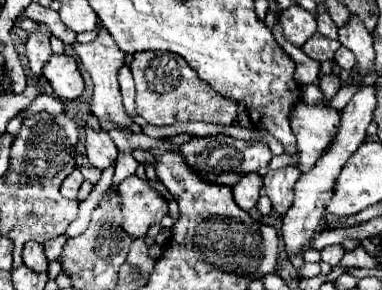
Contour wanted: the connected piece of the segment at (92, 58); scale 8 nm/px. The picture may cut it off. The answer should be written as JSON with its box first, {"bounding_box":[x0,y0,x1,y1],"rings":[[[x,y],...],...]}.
{"bounding_box":[74,26,130,132],"rings":[[[100,26],[100,32],[98,32],[94,42],[90,42],[90,44],[78,44],[76,42],[74,50],[76,50],[78,58],[82,60],[84,70],[92,76],[92,82],[94,82],[94,94],[90,98],[92,114],[96,114],[98,118],[112,120],[118,124],[120,130],[130,132],[130,128],[126,126],[130,122],[130,116],[122,108],[122,98],[120,98],[120,88],[118,88],[118,72],[124,64],[124,52],[116,46],[116,42],[112,42],[112,36],[104,30],[104,26]]]}

